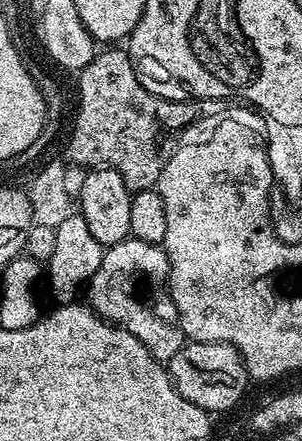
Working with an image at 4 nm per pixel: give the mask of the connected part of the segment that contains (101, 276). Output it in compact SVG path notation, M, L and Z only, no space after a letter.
M134 237L123 239L121 242L114 243L111 247L104 250L102 265L97 269L93 277L90 278L85 288L85 295L87 294L89 299L87 300L88 306L108 323L123 327L127 332L133 333L143 344L152 346L154 344L153 333L161 332L165 325L162 319L153 310L137 309L137 303L132 294L135 289L135 277L141 271L142 275L147 279L159 281L163 278L164 280L168 276L169 270L170 263L167 259L167 253L160 246L143 242Z

